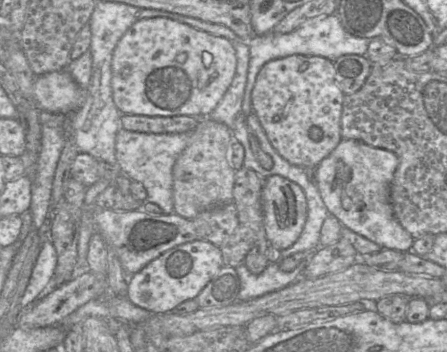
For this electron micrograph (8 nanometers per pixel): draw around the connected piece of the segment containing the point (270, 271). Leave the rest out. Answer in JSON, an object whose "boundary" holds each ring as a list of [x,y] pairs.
{"boundary":[[[304,260],[292,271],[284,272],[280,269],[279,262],[268,263],[258,275],[252,274],[245,263],[238,265],[234,268],[240,280],[238,301],[251,300],[287,287],[303,275],[307,264],[308,260]]]}

